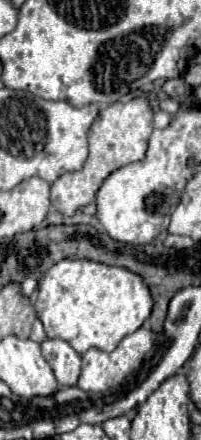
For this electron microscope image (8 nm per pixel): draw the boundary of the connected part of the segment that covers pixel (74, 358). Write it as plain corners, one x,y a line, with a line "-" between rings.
47,338
41,342
41,352
53,368
57,382
61,386
75,386
81,372
81,356
59,338

